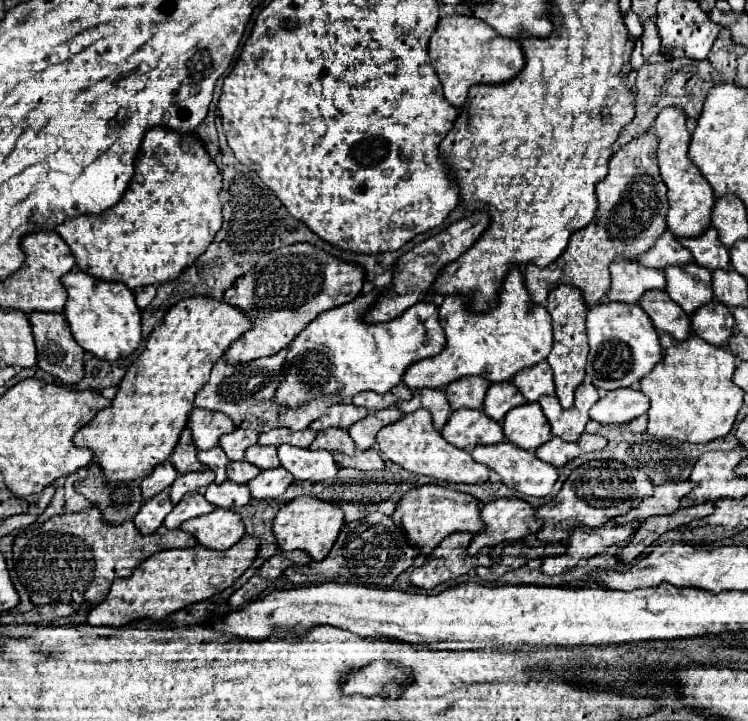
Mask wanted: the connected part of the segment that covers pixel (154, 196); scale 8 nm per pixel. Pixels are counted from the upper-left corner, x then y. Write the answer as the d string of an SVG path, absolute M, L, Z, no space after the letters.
M155 126L145 134L137 160L134 163L135 176L129 182L127 194L113 208L103 214L67 218L57 226L57 232L69 244L79 270L99 280L123 282L131 290L177 278L207 250L223 222L219 200L223 176L195 132L177 134L175 130Z

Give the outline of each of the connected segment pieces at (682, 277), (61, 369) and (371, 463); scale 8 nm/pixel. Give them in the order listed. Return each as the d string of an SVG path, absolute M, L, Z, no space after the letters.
M695 262L689 266L669 266L665 272L665 292L677 302L687 314L693 314L699 306L711 302L713 286L709 270L701 270Z
M29 314L29 324L33 330L37 346L37 366L51 376L59 378L63 384L77 384L83 378L83 350L73 342L71 330L61 314Z
M369 448L365 452L357 452L353 460L349 462L349 468L357 470L383 470L383 458L375 448Z

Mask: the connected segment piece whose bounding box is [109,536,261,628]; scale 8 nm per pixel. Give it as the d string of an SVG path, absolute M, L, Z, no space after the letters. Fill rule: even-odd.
M243 536L235 546L231 546L229 550L225 552L215 552L215 550L209 550L205 546L195 546L195 548L183 548L183 550L163 550L163 552L157 552L153 554L149 560L145 560L135 572L131 578L117 578L113 580L111 584L111 590L109 590L109 626L113 628L119 628L119 626L125 626L133 620L139 620L139 618L151 618L151 620L163 620L165 616L189 606L189 604L195 604L195 602L203 602L207 600L209 596L233 586L233 582L253 564L255 556L257 556L257 550L259 550L259 544L257 538L253 536Z

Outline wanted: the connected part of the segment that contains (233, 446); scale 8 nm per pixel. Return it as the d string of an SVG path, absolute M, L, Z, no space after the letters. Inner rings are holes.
M235 428L233 432L221 436L219 446L225 450L225 454L231 460L241 460L245 450L253 444L257 444L257 432L255 430L243 430L243 428Z

